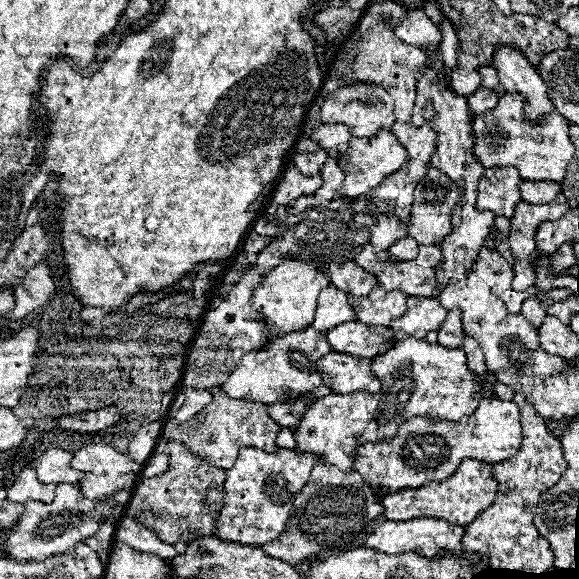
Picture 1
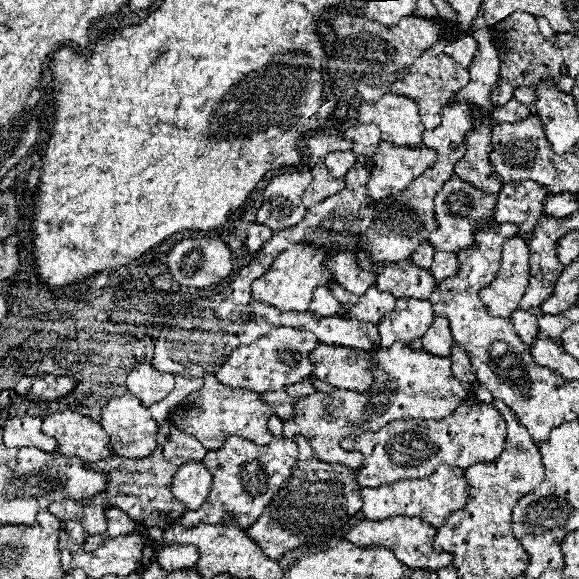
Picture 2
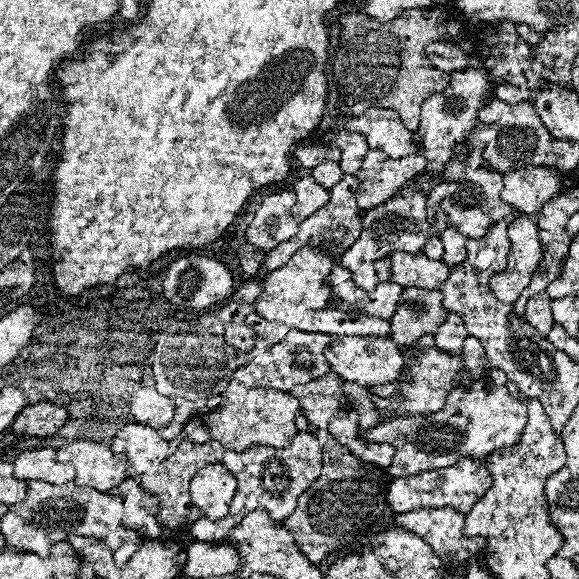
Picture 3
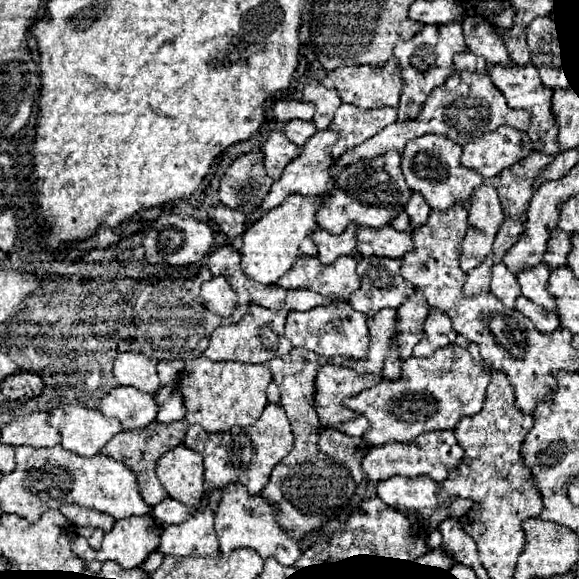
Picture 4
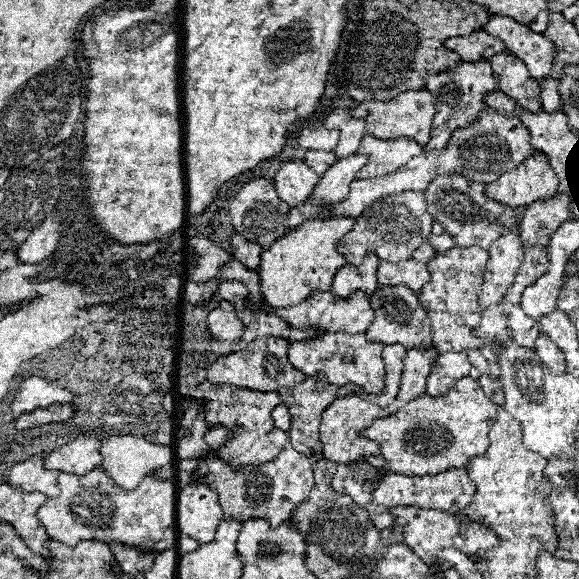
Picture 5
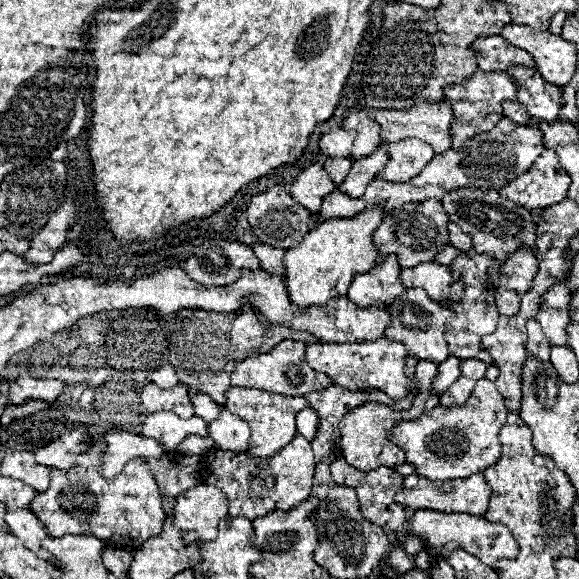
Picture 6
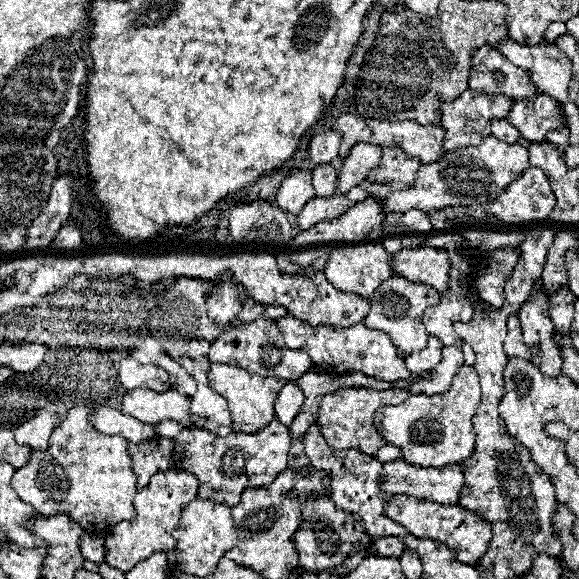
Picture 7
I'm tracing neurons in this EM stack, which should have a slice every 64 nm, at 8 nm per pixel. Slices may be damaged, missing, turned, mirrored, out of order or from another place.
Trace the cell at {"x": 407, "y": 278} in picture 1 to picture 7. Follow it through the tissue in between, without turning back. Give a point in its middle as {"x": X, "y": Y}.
{"x": 422, "y": 265}

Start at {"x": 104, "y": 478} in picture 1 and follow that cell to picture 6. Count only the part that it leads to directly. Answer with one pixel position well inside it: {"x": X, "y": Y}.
{"x": 121, "y": 447}

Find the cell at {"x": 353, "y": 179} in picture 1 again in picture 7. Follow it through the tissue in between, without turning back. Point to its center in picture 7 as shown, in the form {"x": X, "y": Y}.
{"x": 398, "y": 171}

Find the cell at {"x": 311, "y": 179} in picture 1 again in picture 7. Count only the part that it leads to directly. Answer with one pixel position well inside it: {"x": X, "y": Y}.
{"x": 297, "y": 191}

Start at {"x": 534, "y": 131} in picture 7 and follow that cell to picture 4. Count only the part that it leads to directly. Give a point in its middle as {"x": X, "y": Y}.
{"x": 478, "y": 35}

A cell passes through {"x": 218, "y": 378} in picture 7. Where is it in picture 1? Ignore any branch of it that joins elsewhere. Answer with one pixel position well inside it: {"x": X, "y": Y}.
{"x": 217, "y": 434}

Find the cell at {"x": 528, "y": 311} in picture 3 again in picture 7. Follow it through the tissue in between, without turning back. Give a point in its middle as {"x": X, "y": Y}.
{"x": 514, "y": 346}

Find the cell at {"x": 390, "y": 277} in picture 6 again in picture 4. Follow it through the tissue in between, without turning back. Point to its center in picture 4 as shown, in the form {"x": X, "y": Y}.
{"x": 330, "y": 247}

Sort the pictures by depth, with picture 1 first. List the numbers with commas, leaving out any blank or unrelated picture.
1, 2, 3, 4, 5, 6, 7

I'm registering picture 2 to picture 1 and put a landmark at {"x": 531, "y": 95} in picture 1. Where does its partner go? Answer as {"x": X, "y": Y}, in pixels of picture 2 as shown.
{"x": 559, "y": 111}

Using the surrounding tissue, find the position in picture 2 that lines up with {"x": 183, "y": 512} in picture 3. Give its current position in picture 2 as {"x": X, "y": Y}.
{"x": 158, "y": 504}

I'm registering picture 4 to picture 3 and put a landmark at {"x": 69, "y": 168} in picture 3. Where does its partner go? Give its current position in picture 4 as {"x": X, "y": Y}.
{"x": 40, "y": 135}

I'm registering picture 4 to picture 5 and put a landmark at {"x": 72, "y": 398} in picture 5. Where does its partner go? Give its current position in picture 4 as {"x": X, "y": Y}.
{"x": 31, "y": 370}

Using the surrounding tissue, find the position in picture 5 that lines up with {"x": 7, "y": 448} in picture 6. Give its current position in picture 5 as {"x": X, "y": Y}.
{"x": 20, "y": 453}

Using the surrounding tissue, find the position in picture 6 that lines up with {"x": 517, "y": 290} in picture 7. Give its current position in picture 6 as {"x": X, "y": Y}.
{"x": 537, "y": 303}

